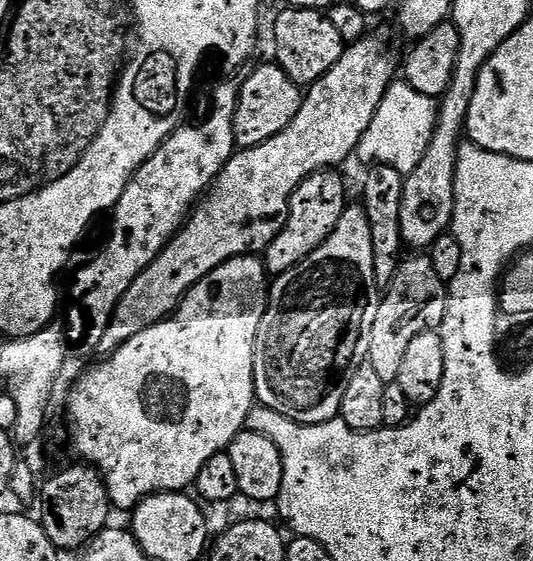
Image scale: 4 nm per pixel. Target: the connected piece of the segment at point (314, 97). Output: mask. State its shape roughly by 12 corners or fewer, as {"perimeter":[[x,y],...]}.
{"perimeter":[[375,33],[270,141],[237,150],[126,289],[98,351],[263,252],[294,189],[352,159],[397,78]]}

